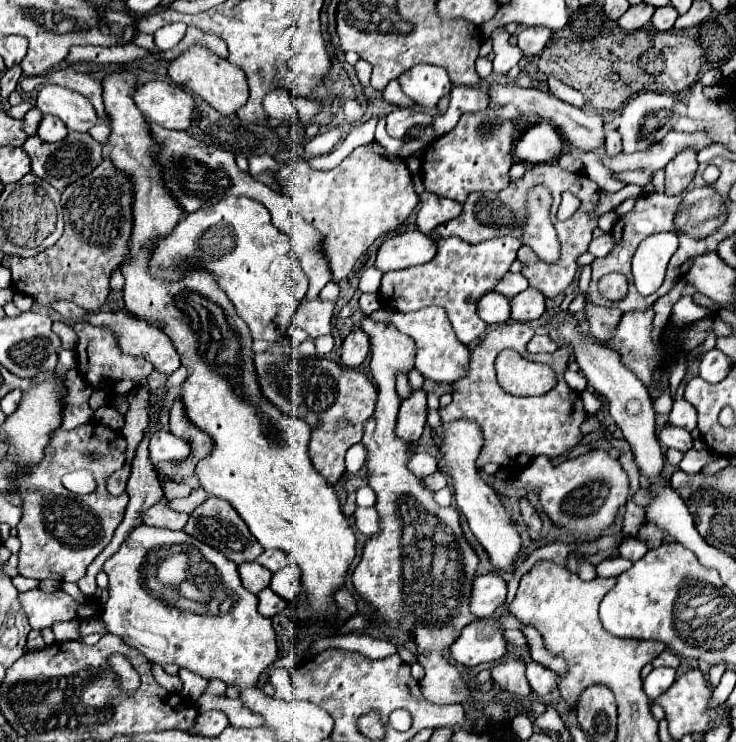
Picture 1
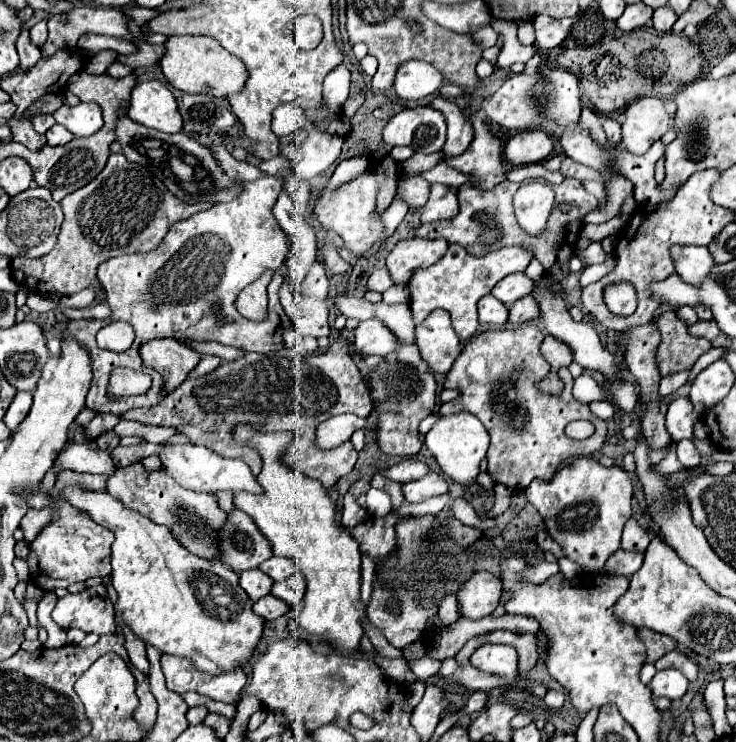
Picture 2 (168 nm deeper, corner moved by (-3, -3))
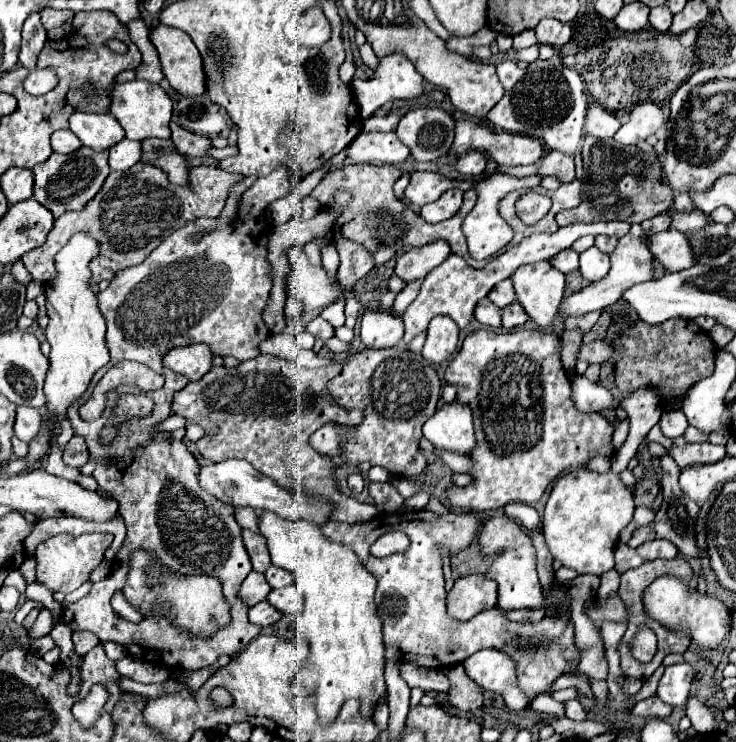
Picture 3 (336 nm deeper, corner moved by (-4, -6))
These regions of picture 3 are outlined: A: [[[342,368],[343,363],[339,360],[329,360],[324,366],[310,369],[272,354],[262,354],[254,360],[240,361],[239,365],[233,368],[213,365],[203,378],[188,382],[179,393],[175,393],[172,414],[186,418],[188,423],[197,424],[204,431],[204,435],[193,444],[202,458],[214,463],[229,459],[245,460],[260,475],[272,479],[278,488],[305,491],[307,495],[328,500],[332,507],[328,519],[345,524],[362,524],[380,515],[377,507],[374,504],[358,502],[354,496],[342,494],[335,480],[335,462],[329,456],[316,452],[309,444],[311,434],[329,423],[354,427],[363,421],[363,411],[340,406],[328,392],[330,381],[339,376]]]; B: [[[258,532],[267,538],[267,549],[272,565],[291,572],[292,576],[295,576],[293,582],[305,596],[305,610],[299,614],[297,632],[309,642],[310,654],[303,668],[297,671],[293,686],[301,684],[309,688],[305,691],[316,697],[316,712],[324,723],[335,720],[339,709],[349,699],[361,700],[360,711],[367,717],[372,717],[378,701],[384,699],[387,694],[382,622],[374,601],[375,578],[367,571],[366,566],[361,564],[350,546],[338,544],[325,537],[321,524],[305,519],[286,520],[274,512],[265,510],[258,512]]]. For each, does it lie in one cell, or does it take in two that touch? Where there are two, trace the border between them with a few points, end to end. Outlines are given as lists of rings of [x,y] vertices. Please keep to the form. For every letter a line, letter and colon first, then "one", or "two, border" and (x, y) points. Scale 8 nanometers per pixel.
A: one
B: one

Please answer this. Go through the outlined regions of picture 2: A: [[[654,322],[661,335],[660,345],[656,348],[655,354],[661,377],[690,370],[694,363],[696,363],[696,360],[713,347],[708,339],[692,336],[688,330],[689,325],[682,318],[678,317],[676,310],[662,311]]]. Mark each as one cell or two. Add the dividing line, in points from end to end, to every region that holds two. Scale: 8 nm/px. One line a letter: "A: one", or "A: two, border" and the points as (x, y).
A: one

